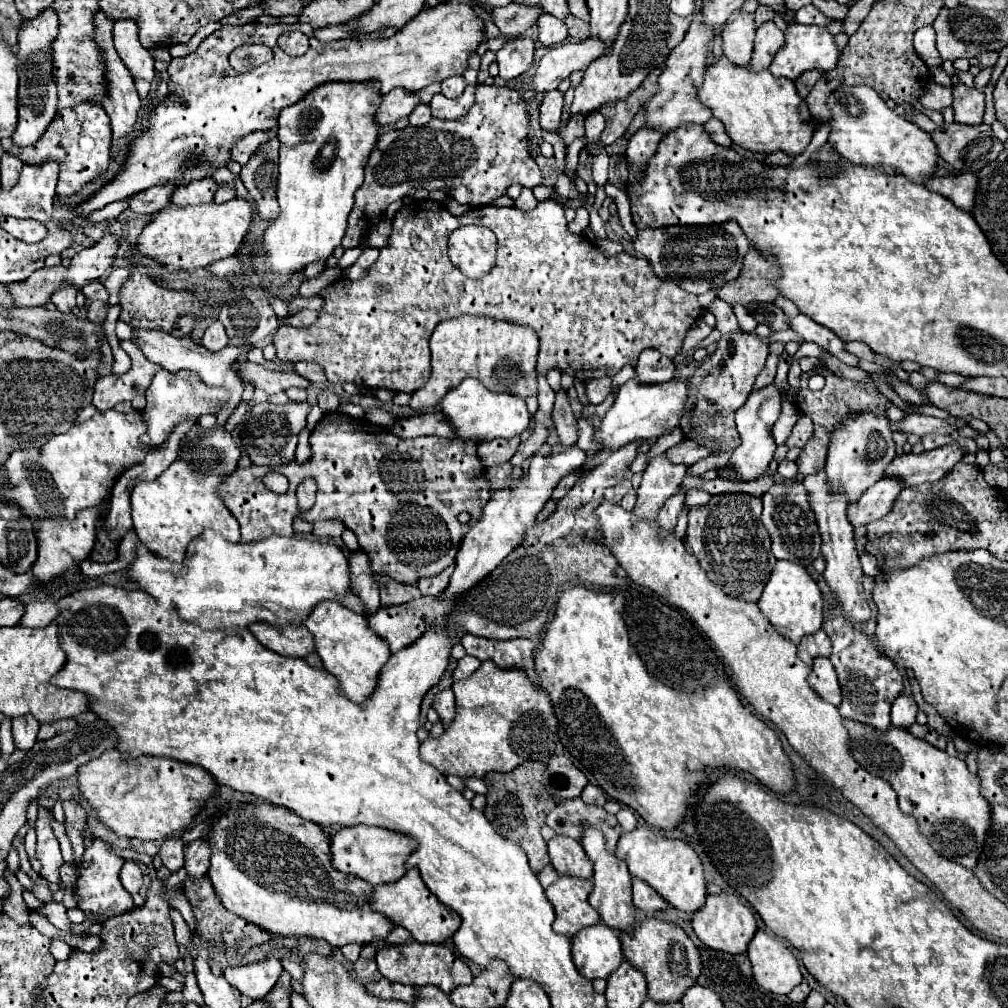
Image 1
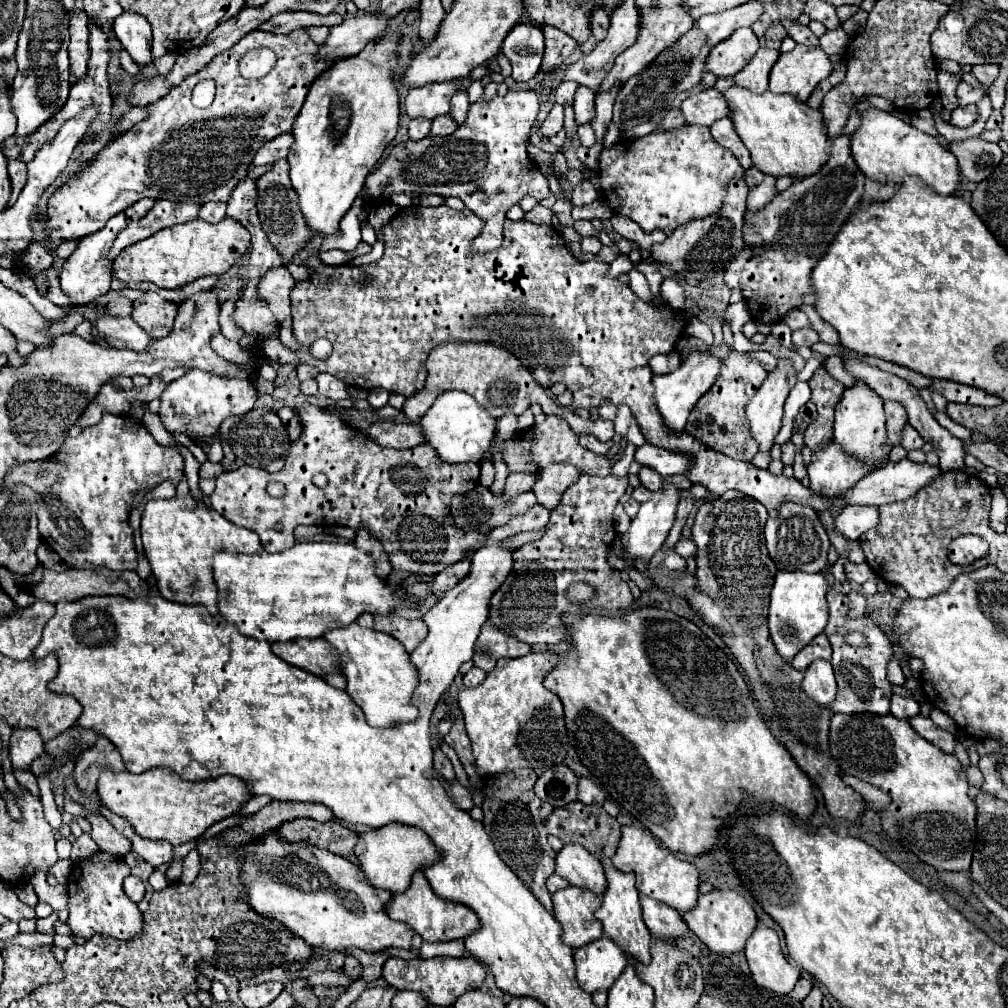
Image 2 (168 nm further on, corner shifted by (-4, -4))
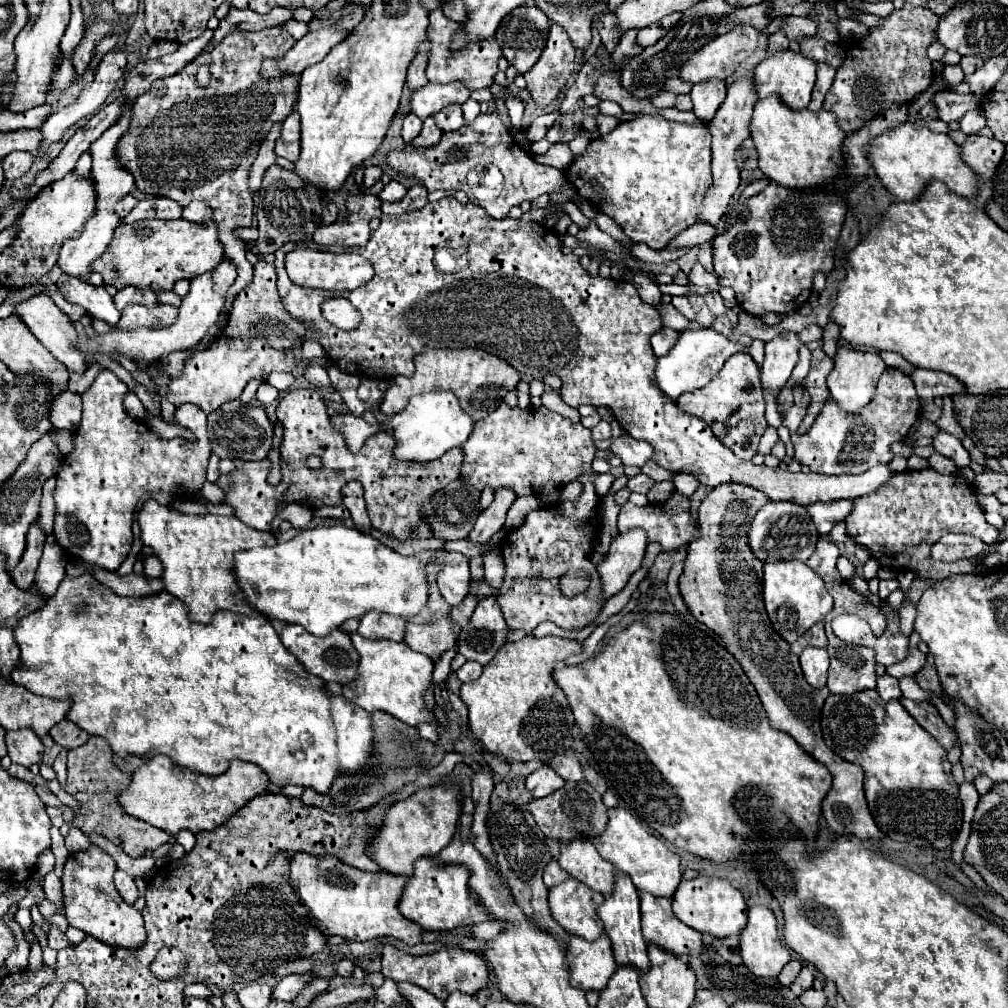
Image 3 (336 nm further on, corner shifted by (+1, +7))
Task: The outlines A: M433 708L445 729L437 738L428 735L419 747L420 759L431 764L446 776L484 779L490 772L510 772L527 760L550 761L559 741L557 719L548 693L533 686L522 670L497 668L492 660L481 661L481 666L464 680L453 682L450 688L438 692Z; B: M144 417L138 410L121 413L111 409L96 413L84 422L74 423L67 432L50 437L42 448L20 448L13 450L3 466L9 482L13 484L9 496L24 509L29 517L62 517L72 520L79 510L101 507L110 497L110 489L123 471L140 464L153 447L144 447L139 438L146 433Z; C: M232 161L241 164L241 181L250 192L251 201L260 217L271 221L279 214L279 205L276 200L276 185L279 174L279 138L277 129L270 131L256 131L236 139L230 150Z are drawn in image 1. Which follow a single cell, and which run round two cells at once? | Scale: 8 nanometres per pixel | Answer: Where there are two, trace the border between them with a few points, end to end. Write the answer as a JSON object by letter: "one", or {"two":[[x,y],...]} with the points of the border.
{"A":{"two":[[451,687],[454,697],[454,714],[451,722],[445,727]]},"B":"one","C":{"two":[[276,136],[274,135],[263,142],[249,156],[243,166]]}}

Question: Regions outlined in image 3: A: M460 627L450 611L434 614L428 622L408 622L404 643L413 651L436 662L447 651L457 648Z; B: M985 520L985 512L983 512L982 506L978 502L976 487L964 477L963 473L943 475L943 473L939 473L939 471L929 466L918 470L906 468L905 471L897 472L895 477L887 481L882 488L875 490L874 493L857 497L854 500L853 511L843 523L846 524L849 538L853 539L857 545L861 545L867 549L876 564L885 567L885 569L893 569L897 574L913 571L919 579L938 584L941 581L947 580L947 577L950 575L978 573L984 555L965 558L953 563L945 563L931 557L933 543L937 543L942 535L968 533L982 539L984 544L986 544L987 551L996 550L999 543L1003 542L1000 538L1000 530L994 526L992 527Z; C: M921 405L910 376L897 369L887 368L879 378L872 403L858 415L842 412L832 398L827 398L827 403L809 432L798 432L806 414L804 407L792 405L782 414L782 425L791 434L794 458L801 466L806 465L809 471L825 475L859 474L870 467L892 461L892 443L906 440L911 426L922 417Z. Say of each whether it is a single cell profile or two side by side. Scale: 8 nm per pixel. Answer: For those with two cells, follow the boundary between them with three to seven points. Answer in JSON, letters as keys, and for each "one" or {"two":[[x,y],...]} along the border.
{"A":"one","B":"one","C":"one"}

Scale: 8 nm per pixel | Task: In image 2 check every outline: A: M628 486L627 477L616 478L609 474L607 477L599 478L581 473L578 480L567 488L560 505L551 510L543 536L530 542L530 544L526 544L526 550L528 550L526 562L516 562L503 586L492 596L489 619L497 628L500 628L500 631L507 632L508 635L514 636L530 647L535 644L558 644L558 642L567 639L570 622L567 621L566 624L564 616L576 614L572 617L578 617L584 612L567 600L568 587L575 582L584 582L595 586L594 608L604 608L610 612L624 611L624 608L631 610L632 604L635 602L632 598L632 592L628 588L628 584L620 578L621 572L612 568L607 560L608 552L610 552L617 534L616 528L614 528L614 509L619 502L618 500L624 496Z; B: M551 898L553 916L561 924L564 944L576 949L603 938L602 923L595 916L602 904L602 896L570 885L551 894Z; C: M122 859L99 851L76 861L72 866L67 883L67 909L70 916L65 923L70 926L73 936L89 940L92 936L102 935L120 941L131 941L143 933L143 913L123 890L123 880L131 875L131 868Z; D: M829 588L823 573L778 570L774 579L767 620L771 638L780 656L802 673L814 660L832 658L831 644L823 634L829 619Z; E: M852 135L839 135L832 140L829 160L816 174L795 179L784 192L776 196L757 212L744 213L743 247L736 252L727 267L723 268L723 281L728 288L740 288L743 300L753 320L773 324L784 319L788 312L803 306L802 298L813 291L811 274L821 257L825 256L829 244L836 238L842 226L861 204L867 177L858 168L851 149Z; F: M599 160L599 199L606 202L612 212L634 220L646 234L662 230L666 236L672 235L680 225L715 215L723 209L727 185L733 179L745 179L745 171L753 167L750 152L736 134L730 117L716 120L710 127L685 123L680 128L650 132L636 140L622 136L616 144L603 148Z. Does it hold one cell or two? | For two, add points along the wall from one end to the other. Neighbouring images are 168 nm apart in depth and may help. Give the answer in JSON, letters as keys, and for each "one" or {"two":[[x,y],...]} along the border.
{"A":"one","B":"one","C":"one","D":{"two":[[822,633],[818,633],[789,663]]},"E":"one","F":{"two":[[709,127],[711,136],[722,146],[726,147],[745,170]]}}

